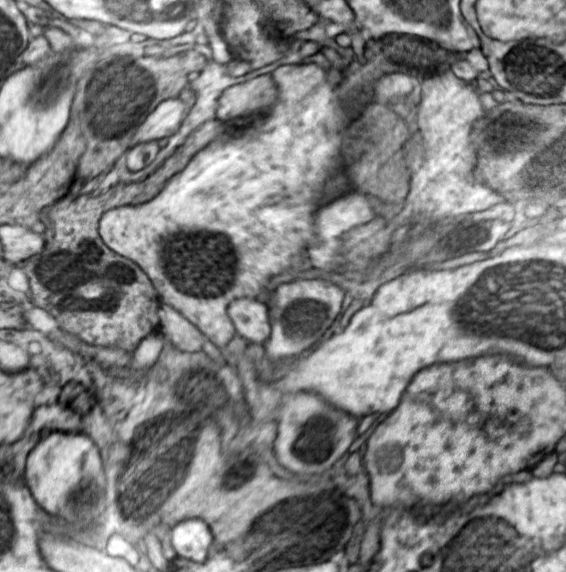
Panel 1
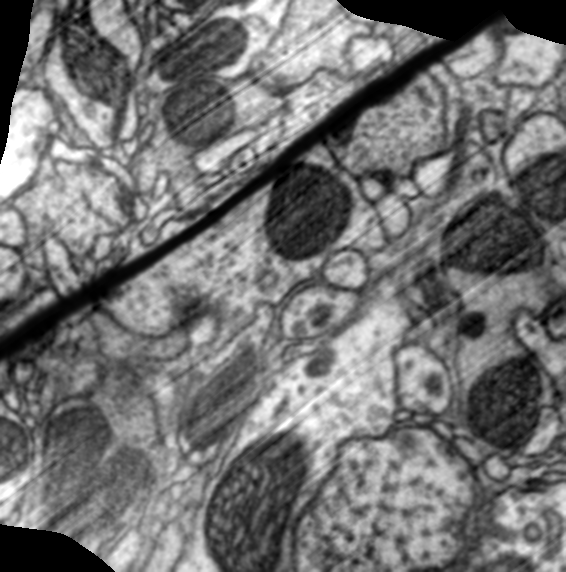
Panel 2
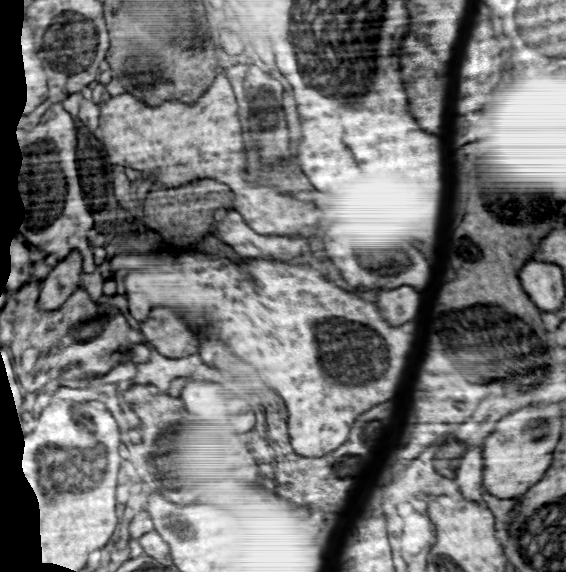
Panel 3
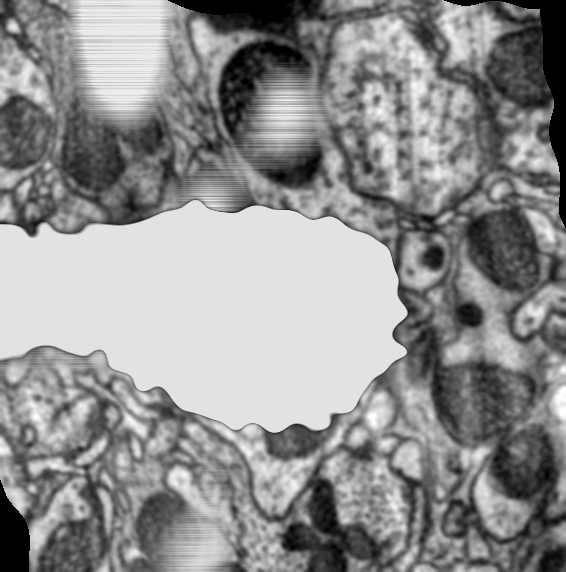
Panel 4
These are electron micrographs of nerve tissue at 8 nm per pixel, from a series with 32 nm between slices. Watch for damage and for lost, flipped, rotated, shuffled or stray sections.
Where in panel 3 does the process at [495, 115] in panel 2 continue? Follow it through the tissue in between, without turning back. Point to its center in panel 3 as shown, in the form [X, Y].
[447, 458]

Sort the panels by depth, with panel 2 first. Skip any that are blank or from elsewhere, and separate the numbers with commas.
2, 4, 1, 3

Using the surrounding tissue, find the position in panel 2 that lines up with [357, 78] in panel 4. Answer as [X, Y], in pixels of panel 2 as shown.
[327, 554]

